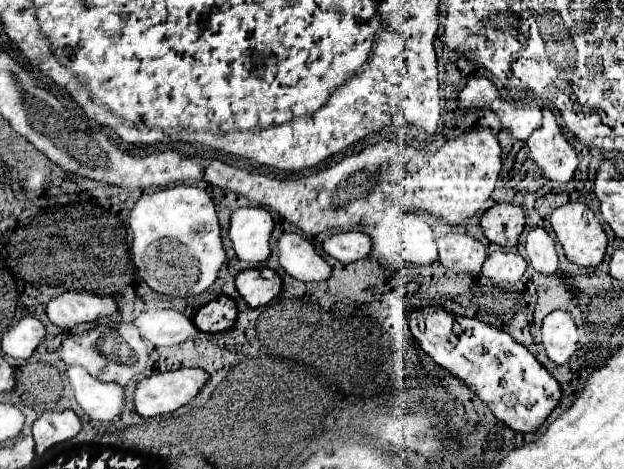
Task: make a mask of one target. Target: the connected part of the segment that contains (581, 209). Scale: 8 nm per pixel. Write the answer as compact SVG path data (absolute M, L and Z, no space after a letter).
M583 201L567 203L559 209L555 209L549 221L551 221L551 229L555 231L557 241L561 243L561 247L565 251L565 257L571 263L579 265L581 269L595 269L603 261L605 247L607 247L607 235L601 227L599 219L595 217L595 213Z

